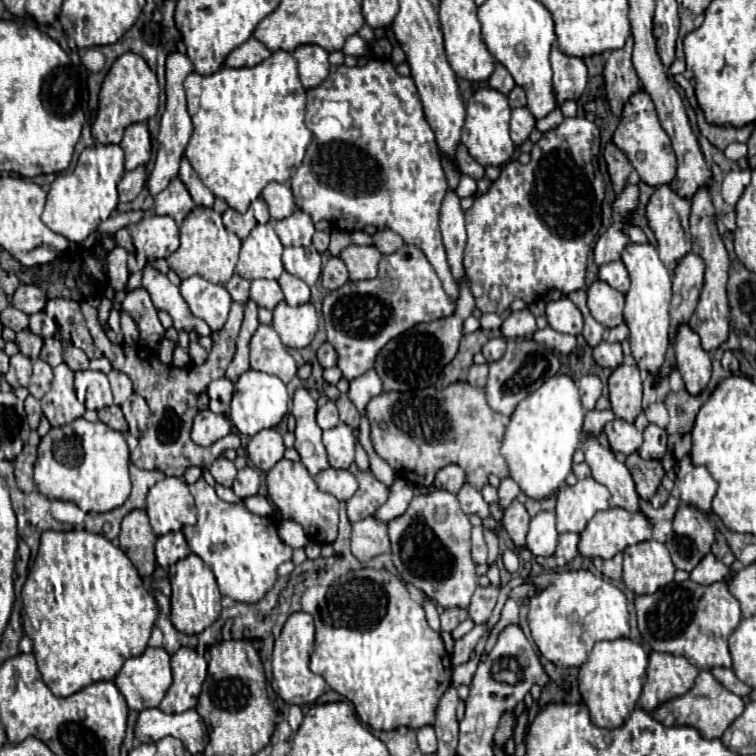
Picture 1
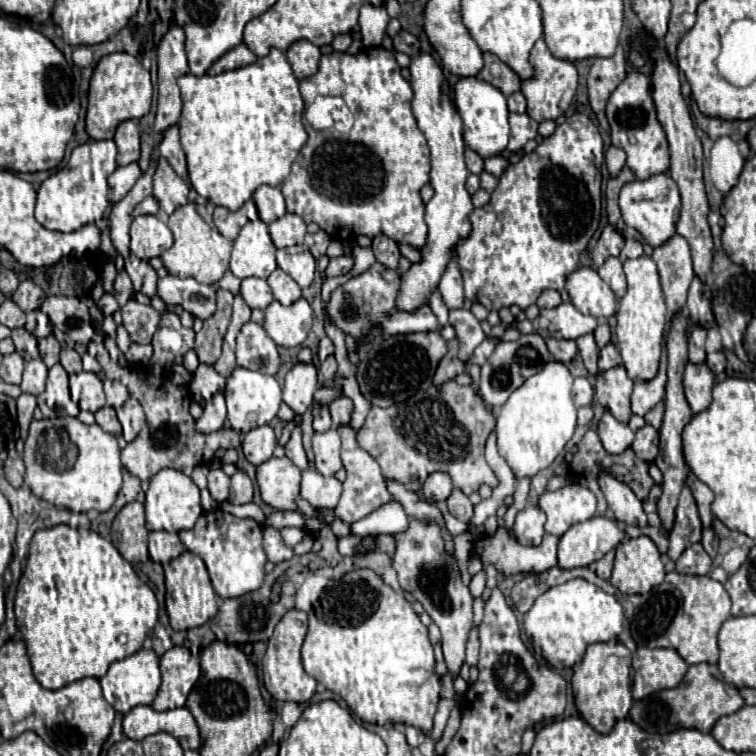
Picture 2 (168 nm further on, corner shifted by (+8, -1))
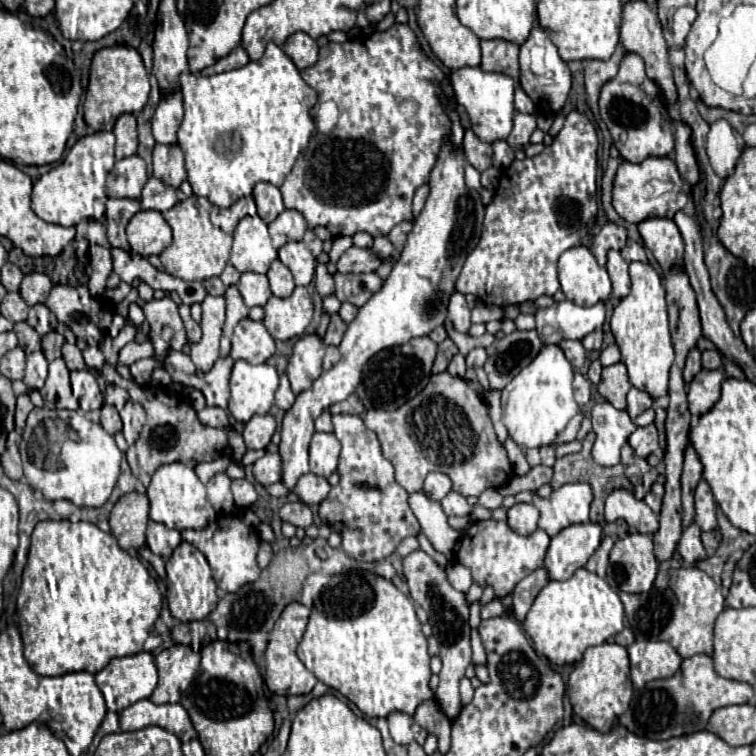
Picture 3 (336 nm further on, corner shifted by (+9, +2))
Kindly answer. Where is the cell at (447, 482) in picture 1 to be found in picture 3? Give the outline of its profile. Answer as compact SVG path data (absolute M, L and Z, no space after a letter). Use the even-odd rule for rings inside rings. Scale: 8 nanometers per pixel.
M431 472L431 474L427 474L423 492L425 492L431 500L443 500L449 490L451 490L451 480L449 480L449 476L445 476L443 472Z

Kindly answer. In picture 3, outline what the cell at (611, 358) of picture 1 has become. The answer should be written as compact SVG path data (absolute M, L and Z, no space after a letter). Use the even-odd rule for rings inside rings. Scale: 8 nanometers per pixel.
M611 344L611 346L603 348L603 350L601 350L601 356L599 356L599 360L601 360L601 364L603 364L603 366L617 364L617 362L621 360L621 354L619 354L619 348L617 348L617 344Z

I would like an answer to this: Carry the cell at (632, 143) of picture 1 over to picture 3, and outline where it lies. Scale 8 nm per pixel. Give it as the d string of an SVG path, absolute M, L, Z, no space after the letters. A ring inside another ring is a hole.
M625 54L617 76L609 80L605 88L601 88L599 110L623 160L639 164L649 156L665 158L673 152L673 118L669 110L661 104L657 86L653 84L653 80L647 78L641 56Z

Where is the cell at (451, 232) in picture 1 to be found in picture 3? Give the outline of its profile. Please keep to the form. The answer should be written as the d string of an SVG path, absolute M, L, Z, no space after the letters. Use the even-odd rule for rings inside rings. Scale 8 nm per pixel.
M453 292L451 298L449 298L449 304L447 304L447 318L453 322L453 326L459 330L459 332L467 332L469 326L471 326L471 320L469 320L469 308L467 308L467 302L465 302L465 296L461 292Z

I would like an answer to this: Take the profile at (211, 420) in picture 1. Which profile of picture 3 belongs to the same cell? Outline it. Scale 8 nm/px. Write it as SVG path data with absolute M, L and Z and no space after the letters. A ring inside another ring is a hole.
M221 358L221 360L217 360L217 362L215 362L215 366L213 366L213 368L211 368L211 370L207 372L207 374L201 373L199 371L196 372L196 367L195 367L195 374L197 374L197 378L193 380L193 386L189 387L199 388L199 390L201 390L203 394L205 394L205 398L207 398L207 406L219 406L219 408L227 408L227 402L229 402L229 376L231 376L231 368L233 368L233 360L231 360L231 358Z

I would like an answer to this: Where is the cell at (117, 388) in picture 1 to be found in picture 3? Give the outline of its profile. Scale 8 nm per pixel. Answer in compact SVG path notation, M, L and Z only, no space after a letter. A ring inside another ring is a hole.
M109 384L105 391L104 402L106 404L113 405L117 411L120 411L123 406L125 406L125 402L129 399L128 392L119 388L117 385Z

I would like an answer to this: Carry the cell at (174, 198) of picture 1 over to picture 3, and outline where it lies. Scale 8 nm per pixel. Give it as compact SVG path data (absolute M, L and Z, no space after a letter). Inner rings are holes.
M155 144L153 176L173 188L181 186L181 182L187 178L187 174L185 174L185 164L183 164L183 152L179 150L179 146Z

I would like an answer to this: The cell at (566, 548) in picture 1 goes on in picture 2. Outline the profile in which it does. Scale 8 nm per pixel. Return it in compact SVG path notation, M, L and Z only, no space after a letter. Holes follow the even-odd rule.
M498 527L494 531L494 535L484 535L474 541L472 555L478 555L484 563L484 567L494 565L498 569L498 573L502 573L502 575L542 573L542 571L548 571L550 567L556 565L556 547L558 547L558 537L554 537L554 535L546 533L538 547L524 547L512 537L512 533L506 527Z

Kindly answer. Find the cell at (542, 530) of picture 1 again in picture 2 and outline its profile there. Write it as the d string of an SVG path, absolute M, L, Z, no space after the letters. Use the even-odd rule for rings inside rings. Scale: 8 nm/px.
M528 505L516 515L516 523L512 527L514 537L522 545L540 545L544 537L544 523L546 523L544 511L536 505Z

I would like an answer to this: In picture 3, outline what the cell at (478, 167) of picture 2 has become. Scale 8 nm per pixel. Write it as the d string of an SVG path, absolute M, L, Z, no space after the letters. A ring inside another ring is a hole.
M471 128L465 130L465 138L463 138L463 148L465 148L465 158L469 160L469 164L483 172L491 166L491 146L477 140L477 136L473 134Z

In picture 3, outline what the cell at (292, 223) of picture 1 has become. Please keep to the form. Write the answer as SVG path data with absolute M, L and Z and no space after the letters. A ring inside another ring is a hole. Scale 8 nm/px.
M285 210L281 212L281 216L277 216L277 220L269 224L269 234L275 248L281 248L283 244L293 240L303 240L305 230L307 222L297 210Z

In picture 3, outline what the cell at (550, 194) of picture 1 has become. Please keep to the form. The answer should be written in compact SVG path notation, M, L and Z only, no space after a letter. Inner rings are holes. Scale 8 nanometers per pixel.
M573 110L571 114L567 114L567 122L565 126L561 128L561 132L553 138L553 142L549 146L545 146L545 150L533 158L525 158L525 160L515 160L509 168L507 168L507 180L503 180L499 184L499 188L495 190L495 196L491 200L491 204L485 208L485 222L483 222L483 232L481 232L481 240L479 244L473 248L473 252L467 256L465 264L463 264L463 270L457 278L457 284L455 288L461 292L461 294L475 294L483 304L489 304L489 306L499 306L499 308L505 308L509 304L523 304L527 300L537 300L539 296L547 294L547 296L553 296L557 290L559 290L559 280L557 280L557 260L559 256L573 248L573 246L579 246L583 236L587 236L587 232L593 228L595 224L595 216L597 216L597 132L593 128L593 124L589 122L589 118L577 110Z

